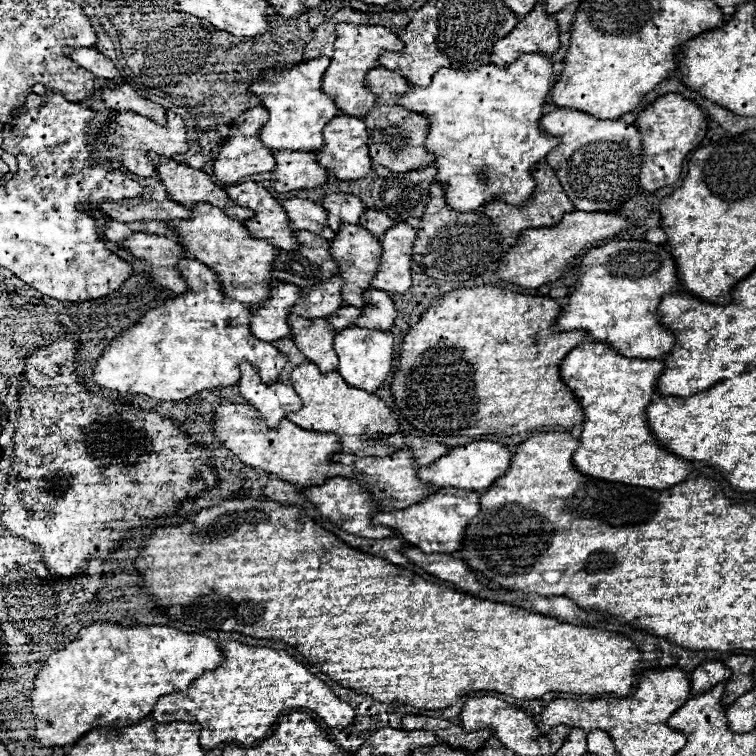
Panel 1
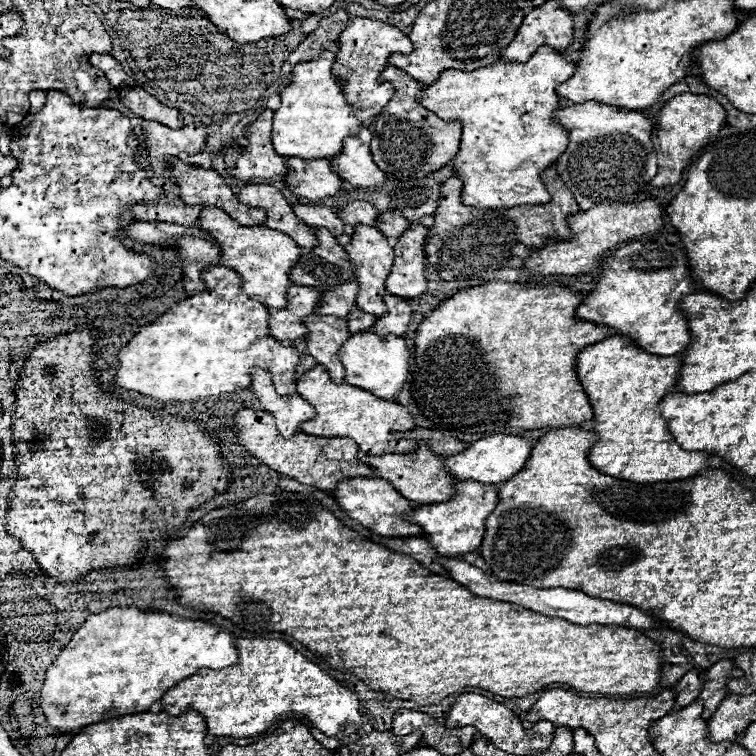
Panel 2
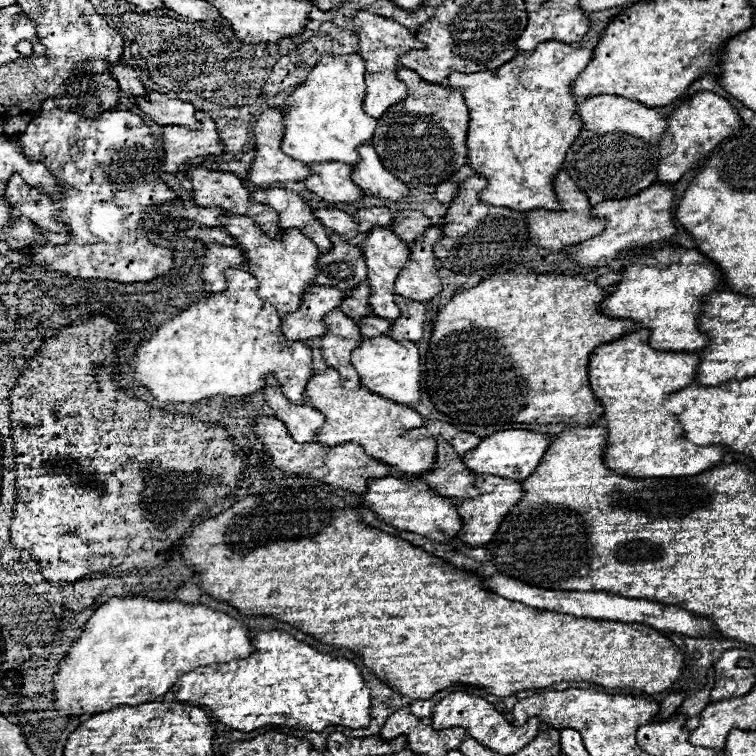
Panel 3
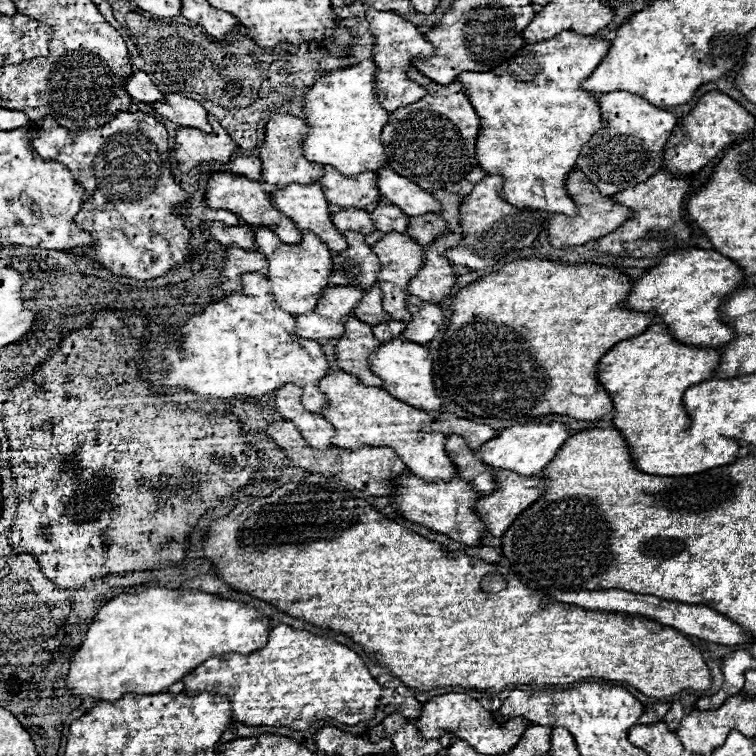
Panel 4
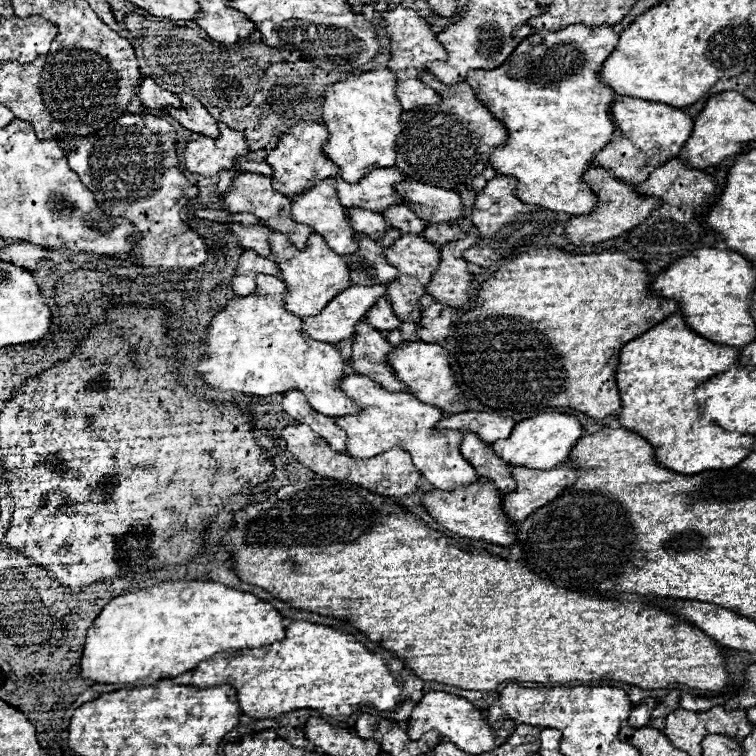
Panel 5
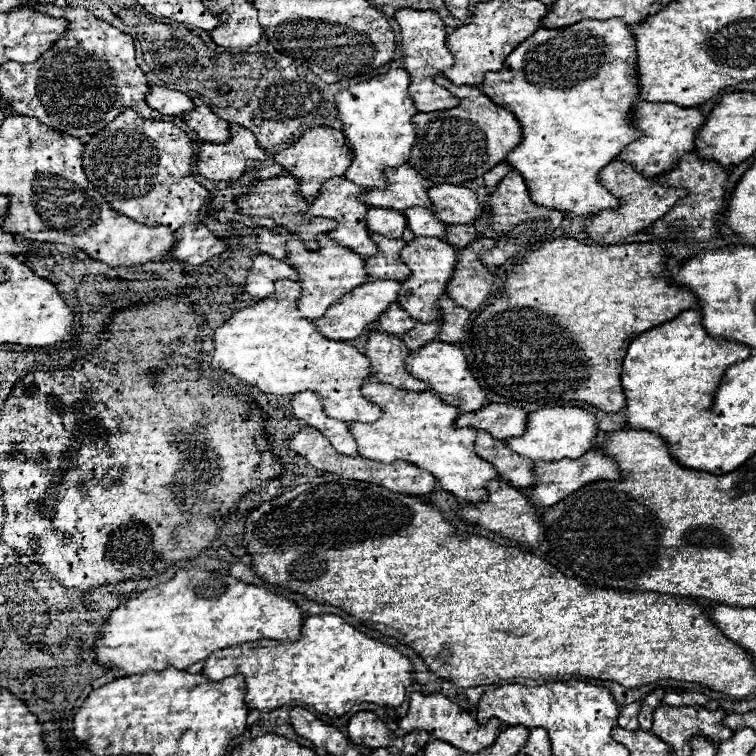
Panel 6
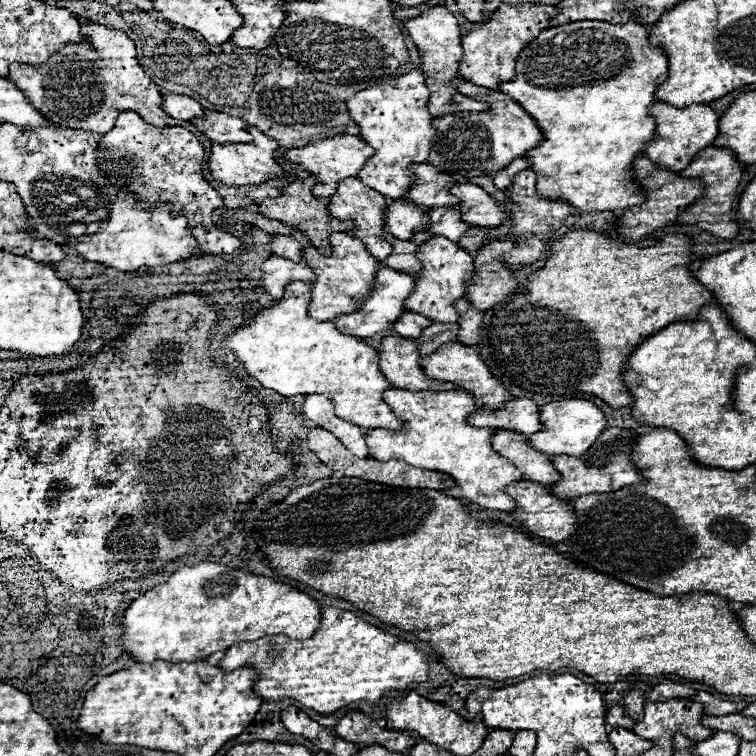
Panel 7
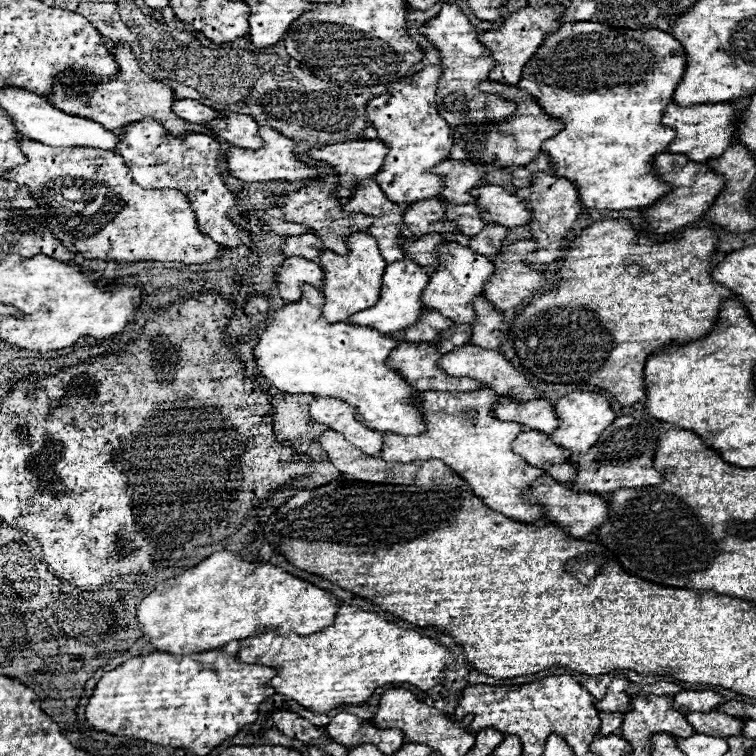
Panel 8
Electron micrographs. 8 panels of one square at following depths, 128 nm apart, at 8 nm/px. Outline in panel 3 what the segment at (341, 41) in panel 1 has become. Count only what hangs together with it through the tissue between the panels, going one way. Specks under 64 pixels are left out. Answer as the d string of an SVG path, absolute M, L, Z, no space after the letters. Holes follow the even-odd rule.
M358 12L354 16L354 24L358 26L358 54L366 62L366 74L376 76L376 80L366 80L366 94L364 94L366 98L362 102L362 108L372 118L380 118L392 104L406 98L406 92L408 92L406 84L402 84L396 78L396 70L400 68L398 56L408 52L408 50L422 50L424 44L418 42L406 26L402 26L398 22L392 22L390 18L384 18L384 16L378 16L378 14Z

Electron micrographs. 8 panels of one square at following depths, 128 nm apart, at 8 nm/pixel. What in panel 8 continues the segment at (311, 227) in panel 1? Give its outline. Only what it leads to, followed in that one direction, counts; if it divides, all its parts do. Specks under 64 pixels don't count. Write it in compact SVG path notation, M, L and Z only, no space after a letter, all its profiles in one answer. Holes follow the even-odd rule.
M422 200L420 204L408 204L404 208L404 220L402 220L402 236L410 240L418 240L426 234L438 232L454 232L450 228L450 222L444 218L446 202L442 200Z

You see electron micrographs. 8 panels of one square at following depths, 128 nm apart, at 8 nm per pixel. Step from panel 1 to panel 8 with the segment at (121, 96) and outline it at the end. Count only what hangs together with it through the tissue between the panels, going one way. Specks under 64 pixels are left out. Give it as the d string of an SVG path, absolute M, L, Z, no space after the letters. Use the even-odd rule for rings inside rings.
M228 112L222 118L206 122L206 126L220 138L224 138L228 144L234 144L238 148L260 148L262 140L258 136L258 124L244 114Z

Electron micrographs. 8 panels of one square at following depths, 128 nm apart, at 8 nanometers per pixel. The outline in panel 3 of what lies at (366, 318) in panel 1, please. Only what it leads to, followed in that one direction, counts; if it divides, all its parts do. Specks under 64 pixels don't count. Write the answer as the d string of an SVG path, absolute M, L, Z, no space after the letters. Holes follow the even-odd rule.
M396 296L394 302L400 308L400 316L396 318L396 322L392 322L388 336L394 340L418 342L424 336L426 328L426 304L414 302L404 296Z

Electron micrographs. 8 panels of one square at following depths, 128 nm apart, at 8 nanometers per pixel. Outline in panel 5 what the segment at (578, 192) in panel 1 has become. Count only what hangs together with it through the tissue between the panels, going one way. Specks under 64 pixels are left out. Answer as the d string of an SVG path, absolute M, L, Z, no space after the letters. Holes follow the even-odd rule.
M616 96L616 104L612 104L612 120L616 124L620 142L612 140L608 148L596 152L592 166L608 170L616 180L628 182L632 186L644 182L650 176L650 172L660 168L664 162L676 158L694 128L694 118L674 106L646 102L640 98L626 98L626 96ZM622 138L628 140L630 146L634 148L618 148L622 144Z

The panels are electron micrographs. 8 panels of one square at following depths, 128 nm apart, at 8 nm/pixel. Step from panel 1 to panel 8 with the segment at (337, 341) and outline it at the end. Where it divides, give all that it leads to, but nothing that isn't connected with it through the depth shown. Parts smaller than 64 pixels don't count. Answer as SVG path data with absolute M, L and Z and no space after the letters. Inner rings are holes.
M472 344L464 346L464 348L454 348L452 352L446 352L438 360L438 368L442 372L446 372L448 376L454 376L454 378L468 376L468 378L480 380L480 382L484 382L486 388L494 390L498 396L504 396L504 398L510 398L510 400L516 400L516 402L534 400L534 398L540 398L542 396L540 392L536 392L534 388L530 388L530 378L526 376L524 369L510 366L510 362L502 354L498 354L496 350L476 348Z

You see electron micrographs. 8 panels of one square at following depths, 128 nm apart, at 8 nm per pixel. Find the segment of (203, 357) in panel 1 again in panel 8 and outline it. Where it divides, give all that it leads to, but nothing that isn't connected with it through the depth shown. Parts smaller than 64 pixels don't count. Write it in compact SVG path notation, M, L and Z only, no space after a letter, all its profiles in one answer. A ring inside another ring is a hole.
M302 284L300 288L302 298L280 308L270 318L266 330L256 338L254 354L260 374L274 388L288 394L314 394L344 400L356 410L362 424L372 430L396 432L402 436L422 432L422 416L418 408L410 404L414 388L406 384L398 372L386 368L386 358L398 342L372 328L346 322L326 324L322 316L322 294L310 284Z

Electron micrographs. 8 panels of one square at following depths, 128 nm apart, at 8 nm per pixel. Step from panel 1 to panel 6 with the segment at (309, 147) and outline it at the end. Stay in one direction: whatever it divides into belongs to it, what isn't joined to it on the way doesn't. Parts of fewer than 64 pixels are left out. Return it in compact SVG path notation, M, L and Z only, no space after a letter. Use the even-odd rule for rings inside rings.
M392 68L336 94L338 120L342 122L346 146L352 152L352 164L344 174L350 182L362 188L384 188L388 184L382 176L384 170L406 162L416 140L410 118L418 112L408 96L408 84L408 74L402 68Z

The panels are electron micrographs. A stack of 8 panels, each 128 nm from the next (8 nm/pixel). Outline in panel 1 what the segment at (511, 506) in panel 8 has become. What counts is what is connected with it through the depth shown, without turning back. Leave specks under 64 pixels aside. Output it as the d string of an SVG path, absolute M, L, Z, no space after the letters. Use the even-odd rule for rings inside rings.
M316 364L296 366L292 370L290 382L302 398L300 412L288 414L288 420L296 426L314 432L332 432L340 436L342 450L356 456L386 456L396 452L396 448L386 446L386 442L380 440L380 436L398 432L398 422L394 418L392 408L388 408L386 402L376 394L348 386L338 372L322 374Z

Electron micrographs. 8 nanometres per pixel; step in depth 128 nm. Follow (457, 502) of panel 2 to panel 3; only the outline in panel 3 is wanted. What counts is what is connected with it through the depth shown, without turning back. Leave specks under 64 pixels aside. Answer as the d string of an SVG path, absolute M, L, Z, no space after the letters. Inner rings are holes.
M476 476L476 486L480 488L480 496L460 500L458 514L462 518L462 530L456 534L454 542L462 542L466 546L482 546L492 540L498 524L510 512L510 508L522 498L520 484L516 480L500 480L496 476Z

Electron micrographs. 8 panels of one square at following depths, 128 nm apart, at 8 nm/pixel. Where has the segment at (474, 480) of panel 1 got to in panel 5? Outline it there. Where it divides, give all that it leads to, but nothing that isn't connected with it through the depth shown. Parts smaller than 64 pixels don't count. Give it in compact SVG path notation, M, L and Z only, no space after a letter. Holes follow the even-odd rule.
M546 412L546 414L538 414L534 418L518 422L516 428L512 430L512 436L508 436L508 440L498 440L490 448L494 450L494 454L498 458L502 458L504 462L508 462L512 466L550 470L550 468L560 466L568 458L572 444L576 444L582 434L584 434L584 430L574 416L558 414L558 412Z

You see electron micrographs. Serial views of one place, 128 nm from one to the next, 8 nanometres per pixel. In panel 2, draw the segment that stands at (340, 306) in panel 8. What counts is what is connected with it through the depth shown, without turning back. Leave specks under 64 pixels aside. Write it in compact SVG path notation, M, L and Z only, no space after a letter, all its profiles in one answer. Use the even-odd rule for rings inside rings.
M204 208L200 212L200 230L212 236L212 242L220 248L220 264L234 270L242 276L242 286L246 296L256 302L266 304L266 308L284 308L286 306L286 290L292 284L288 280L288 272L296 264L300 256L300 248L282 232L272 232L264 226L260 228L244 228L236 224L228 214L220 212L220 208Z

